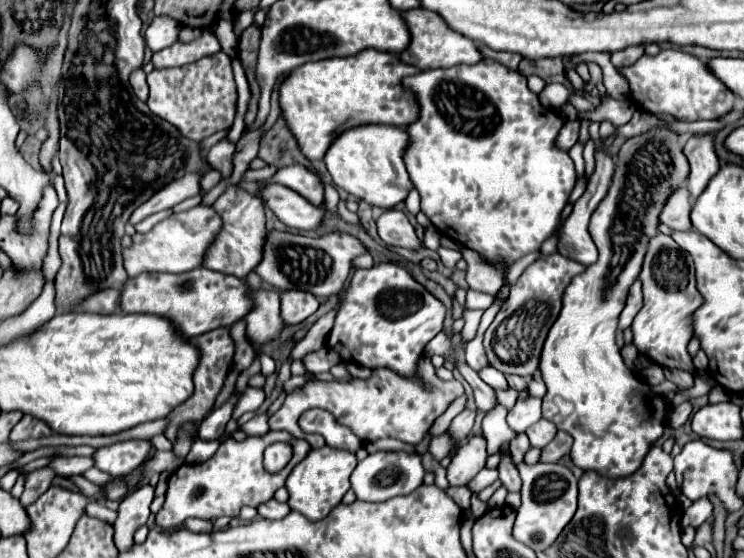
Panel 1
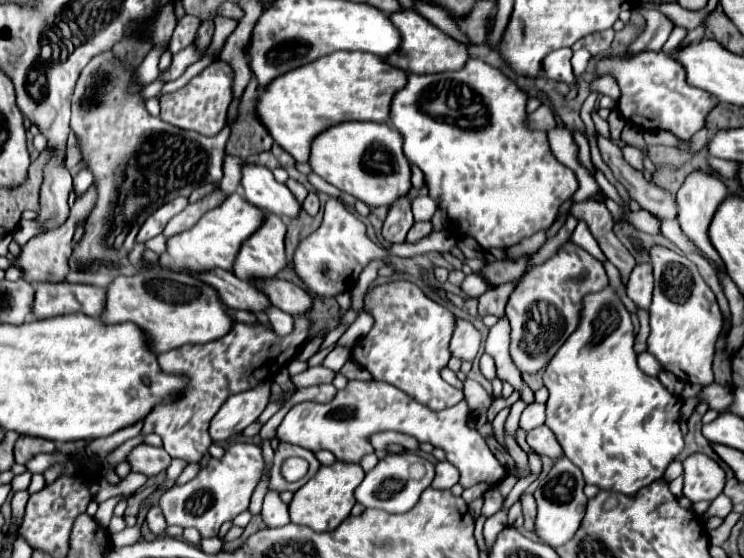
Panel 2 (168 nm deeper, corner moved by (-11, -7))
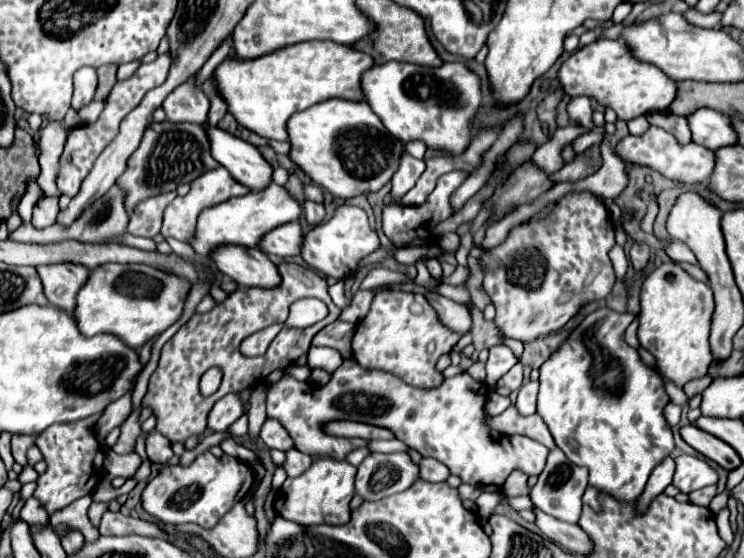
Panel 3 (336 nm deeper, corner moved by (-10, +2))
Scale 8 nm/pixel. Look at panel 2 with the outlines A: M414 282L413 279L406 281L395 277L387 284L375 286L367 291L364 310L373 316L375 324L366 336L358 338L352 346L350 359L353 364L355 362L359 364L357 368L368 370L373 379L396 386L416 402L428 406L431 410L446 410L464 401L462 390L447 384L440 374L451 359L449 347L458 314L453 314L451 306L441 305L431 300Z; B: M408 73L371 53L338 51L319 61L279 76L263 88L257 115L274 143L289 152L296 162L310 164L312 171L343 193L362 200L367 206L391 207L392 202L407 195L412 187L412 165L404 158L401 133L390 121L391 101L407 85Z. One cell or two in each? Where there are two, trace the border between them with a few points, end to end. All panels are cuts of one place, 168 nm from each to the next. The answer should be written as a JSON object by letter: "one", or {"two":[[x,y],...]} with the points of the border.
{"A":"one","B":{"two":[[388,122],[348,121],[343,124],[333,125],[313,141],[310,146],[308,162]]}}

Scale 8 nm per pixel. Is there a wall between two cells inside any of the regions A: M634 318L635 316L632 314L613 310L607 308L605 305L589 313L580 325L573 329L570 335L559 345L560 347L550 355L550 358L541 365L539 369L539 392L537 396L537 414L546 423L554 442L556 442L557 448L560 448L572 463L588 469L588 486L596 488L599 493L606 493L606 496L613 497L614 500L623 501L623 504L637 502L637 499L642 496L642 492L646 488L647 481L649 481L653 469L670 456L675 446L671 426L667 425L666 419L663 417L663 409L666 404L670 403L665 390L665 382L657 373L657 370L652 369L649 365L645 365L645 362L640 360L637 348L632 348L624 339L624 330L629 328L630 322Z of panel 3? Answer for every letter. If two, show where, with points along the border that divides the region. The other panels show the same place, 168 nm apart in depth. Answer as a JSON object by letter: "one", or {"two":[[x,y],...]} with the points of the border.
{"A":"one"}

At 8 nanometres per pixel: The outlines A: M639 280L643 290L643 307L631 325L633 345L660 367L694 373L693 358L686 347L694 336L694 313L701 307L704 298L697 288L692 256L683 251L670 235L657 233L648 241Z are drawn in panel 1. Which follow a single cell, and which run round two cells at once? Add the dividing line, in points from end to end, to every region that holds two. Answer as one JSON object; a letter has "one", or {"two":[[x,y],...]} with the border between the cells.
{"A":"one"}

